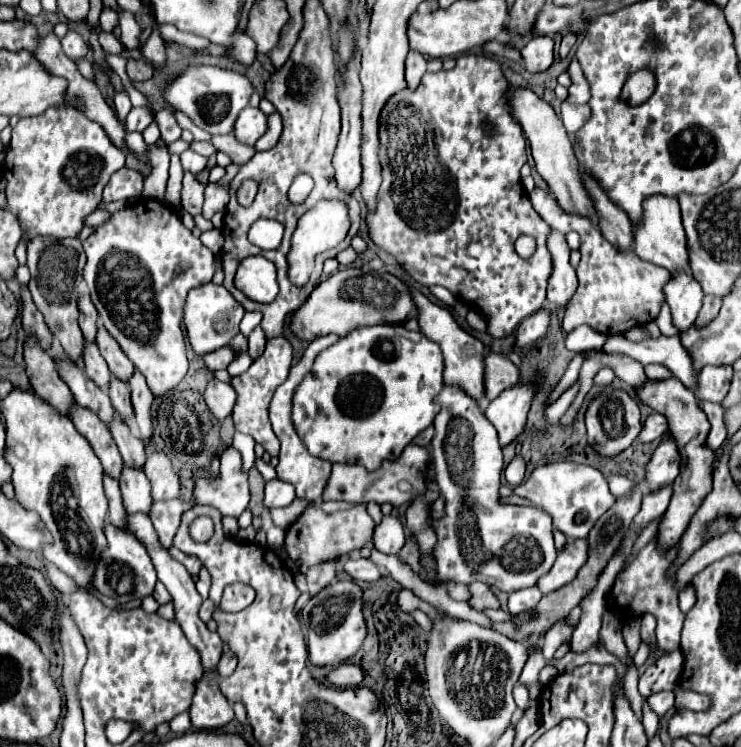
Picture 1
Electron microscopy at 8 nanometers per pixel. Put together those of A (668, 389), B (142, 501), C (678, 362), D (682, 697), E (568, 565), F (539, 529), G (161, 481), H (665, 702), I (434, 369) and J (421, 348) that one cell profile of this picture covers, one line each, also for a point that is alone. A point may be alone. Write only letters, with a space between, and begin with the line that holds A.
A
B
C
D
E
F
G
H
I J

